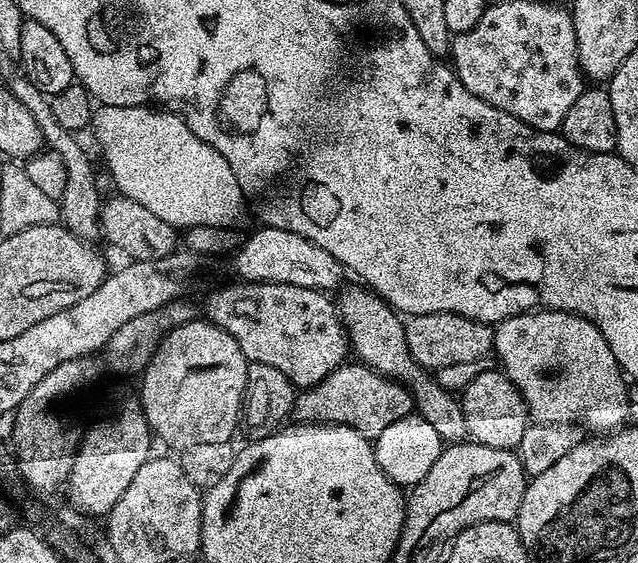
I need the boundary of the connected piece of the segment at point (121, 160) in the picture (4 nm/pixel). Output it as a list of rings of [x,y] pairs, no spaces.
[[[101,105],[93,114],[91,133],[97,136],[101,144],[104,164],[114,176],[118,194],[135,199],[135,203],[159,215],[163,223],[181,231],[200,225],[231,229],[238,224],[236,221],[244,215],[245,209],[247,213],[247,198],[239,187],[239,179],[235,179],[231,171],[231,163],[227,163],[227,159],[223,159],[215,147],[203,143],[203,139],[199,139],[199,135],[187,127],[184,117],[157,107]]]

